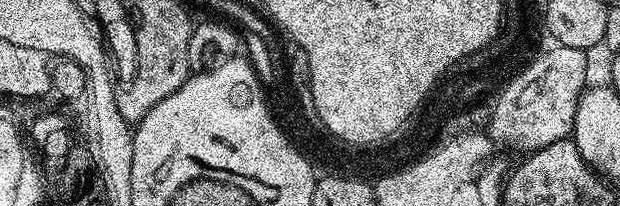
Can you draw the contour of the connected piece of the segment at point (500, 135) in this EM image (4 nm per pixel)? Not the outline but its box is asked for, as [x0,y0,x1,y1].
[489,44,588,152]

